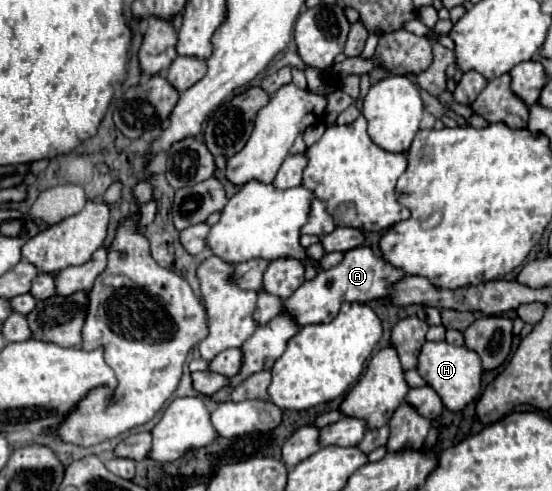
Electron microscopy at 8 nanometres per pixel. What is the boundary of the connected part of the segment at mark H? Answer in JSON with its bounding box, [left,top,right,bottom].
[416,342,484,412]

